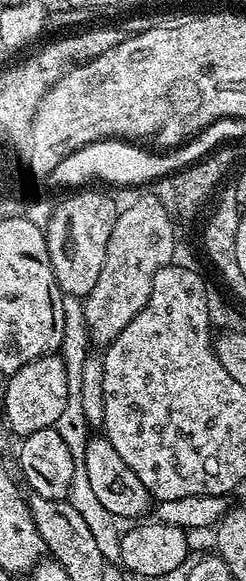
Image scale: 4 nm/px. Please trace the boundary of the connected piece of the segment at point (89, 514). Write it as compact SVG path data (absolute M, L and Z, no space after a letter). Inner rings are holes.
M64 295L62 303L63 311L63 345L60 354L63 357L63 364L66 367L67 397L66 406L62 409L62 414L58 417L55 428L62 436L62 441L69 446L70 455L74 457L74 480L71 481L71 493L69 502L83 520L87 522L93 538L97 541L99 550L106 556L106 559L114 564L119 564L121 559L121 528L118 529L119 522L112 513L103 507L102 501L95 496L94 489L91 488L90 480L87 478L86 470L86 445L90 438L90 428L86 421L86 415L82 406L82 384L83 366L86 357L91 354L92 342L88 333L88 326L85 321L85 309L83 300L76 295Z

